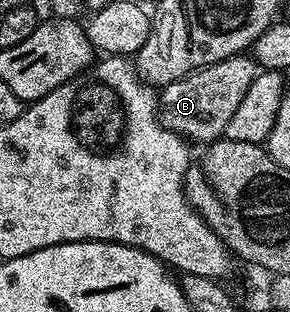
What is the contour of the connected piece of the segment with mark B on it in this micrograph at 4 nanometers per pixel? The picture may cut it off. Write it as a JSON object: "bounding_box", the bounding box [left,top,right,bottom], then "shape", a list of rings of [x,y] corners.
{"bounding_box":[159,54,259,146],"shape":[[[242,54],[223,58],[164,85],[159,92],[161,123],[194,145],[208,146],[222,139],[231,114],[239,110],[239,102],[243,102],[243,94],[251,90],[251,82],[255,82],[258,71],[259,65],[252,55]]]}

